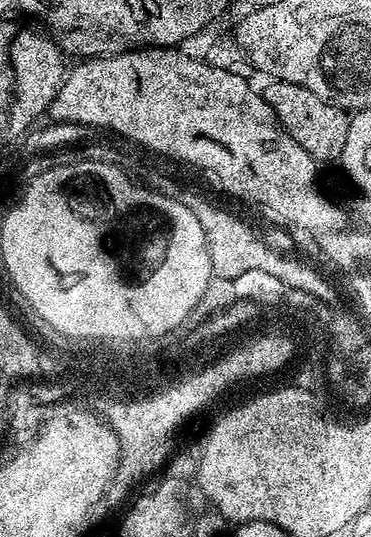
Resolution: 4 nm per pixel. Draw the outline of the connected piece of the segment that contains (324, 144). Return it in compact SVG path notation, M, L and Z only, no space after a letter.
M282 79L266 82L263 94L267 105L273 110L281 128L311 157L318 161L324 159L340 160L343 145L347 145L347 129L349 128L349 115L341 107L323 101L323 97L315 97L311 89L303 89L303 85L291 85Z

